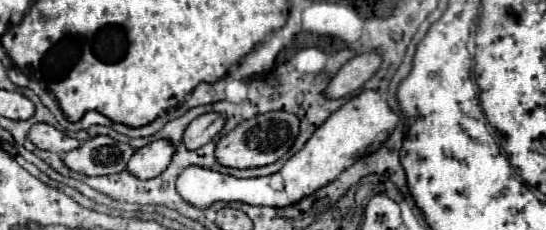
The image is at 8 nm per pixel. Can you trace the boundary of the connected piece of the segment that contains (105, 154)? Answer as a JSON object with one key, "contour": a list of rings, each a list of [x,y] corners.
{"contour":[[[93,137],[81,147],[67,151],[63,163],[83,175],[111,175],[121,173],[133,155],[133,149],[125,143],[113,141],[111,137]]]}

